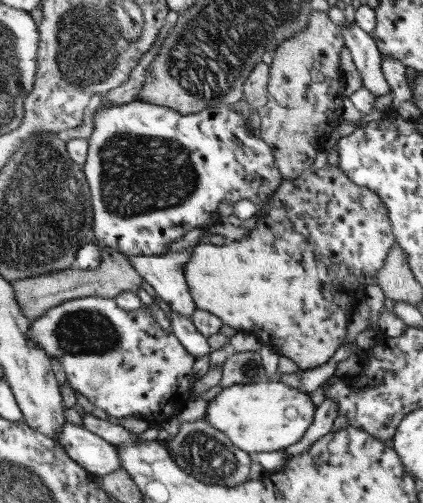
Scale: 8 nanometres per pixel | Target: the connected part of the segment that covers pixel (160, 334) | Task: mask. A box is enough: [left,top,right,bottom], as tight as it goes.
[27,296,195,422]

